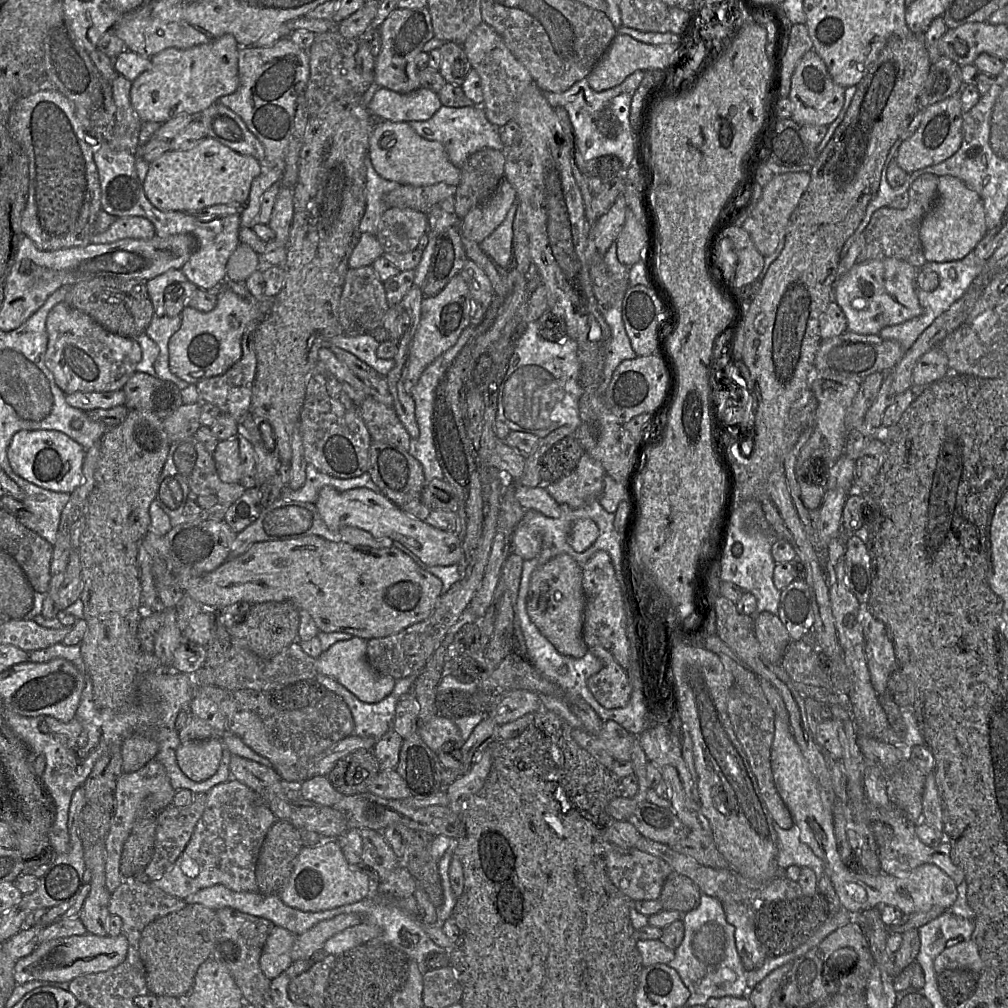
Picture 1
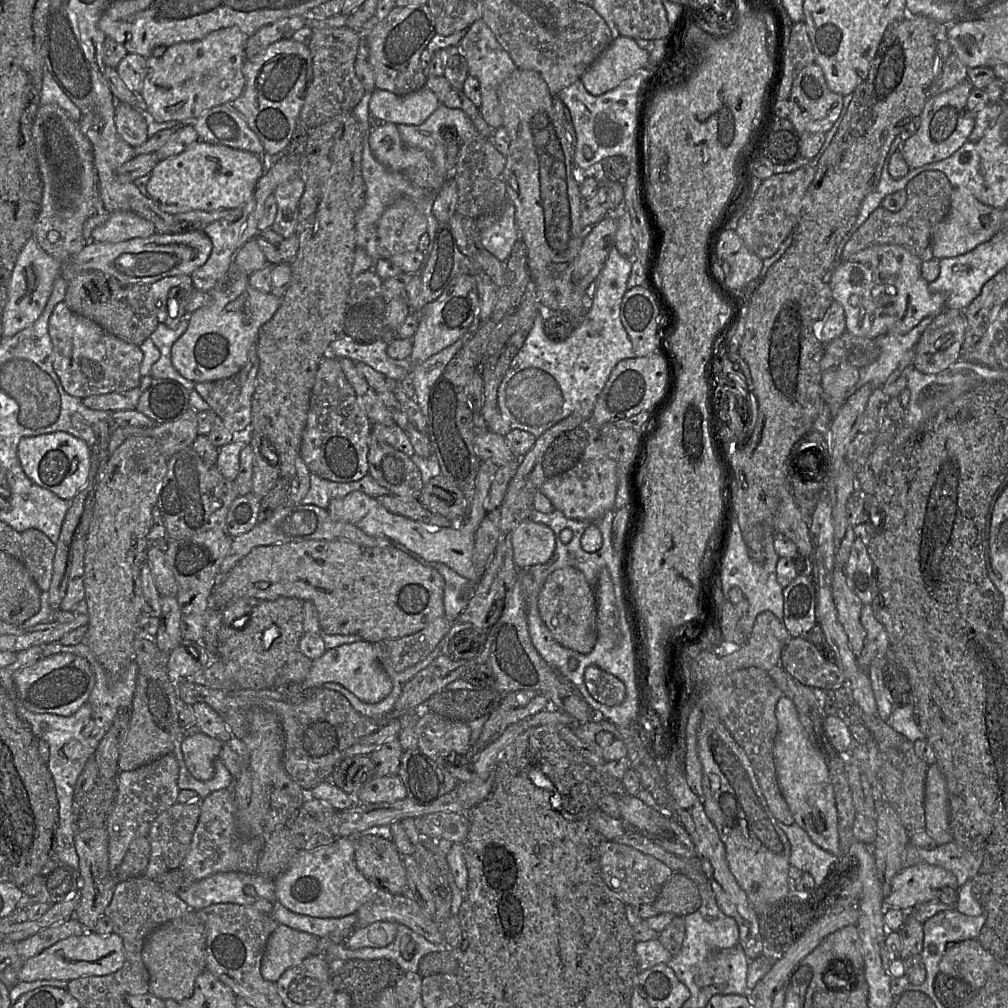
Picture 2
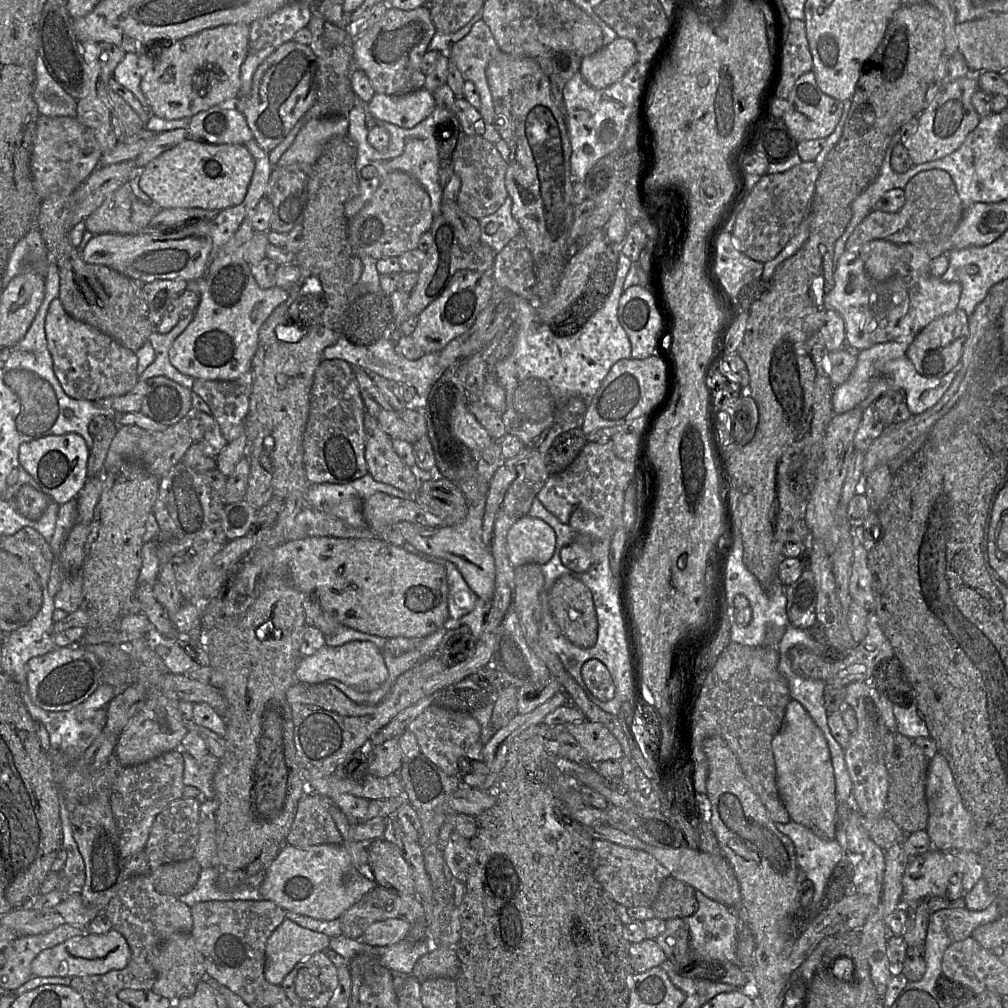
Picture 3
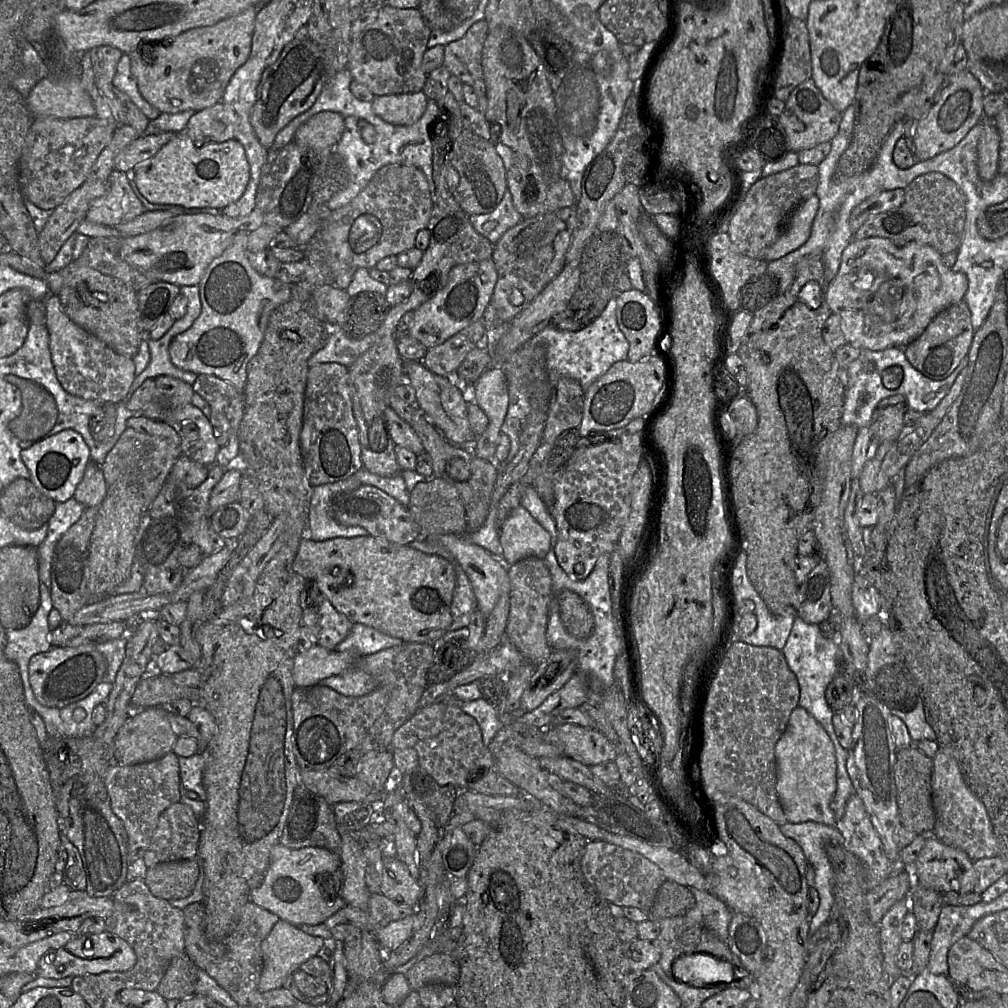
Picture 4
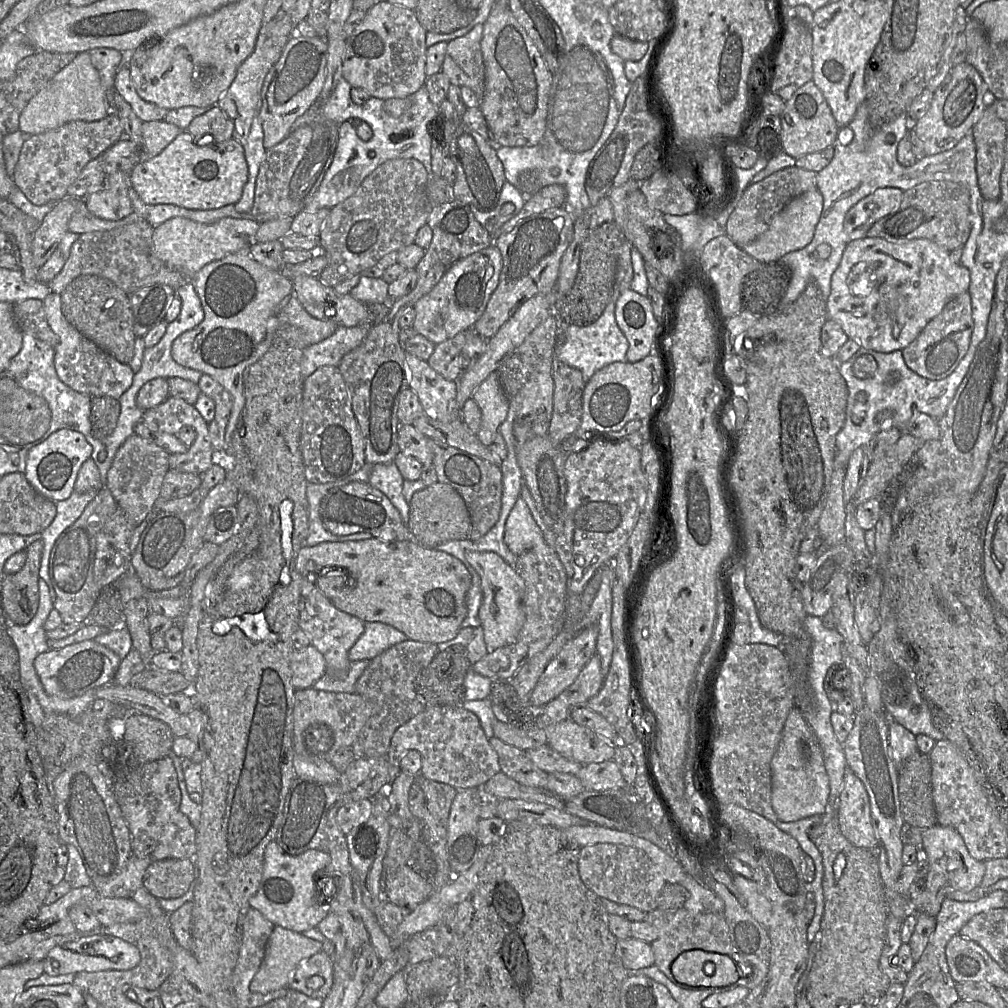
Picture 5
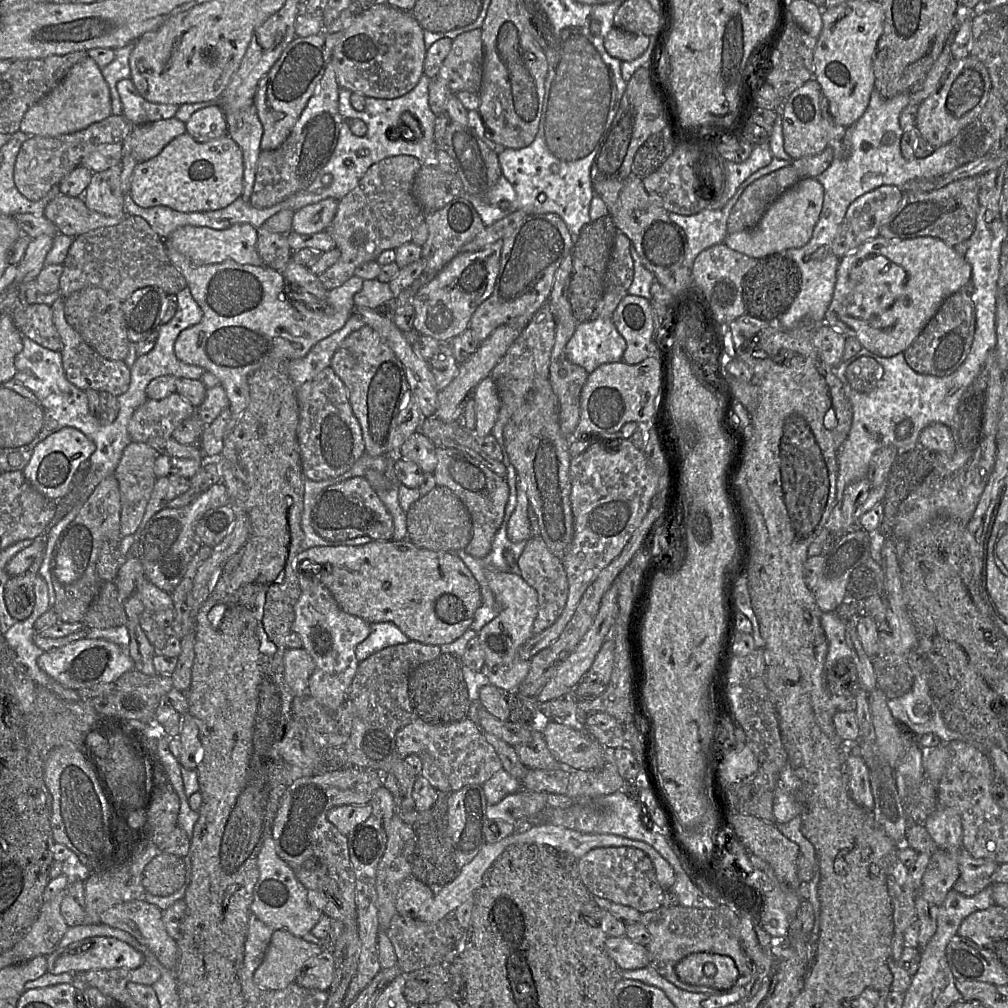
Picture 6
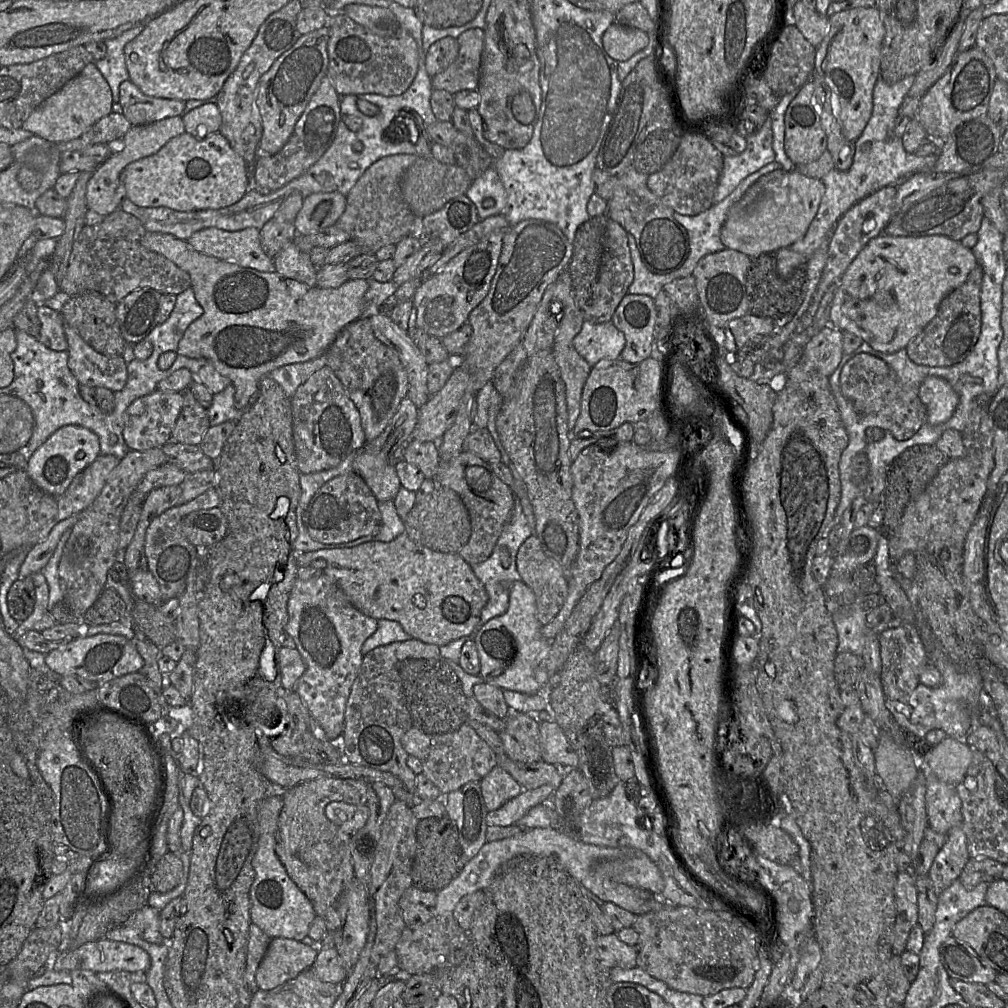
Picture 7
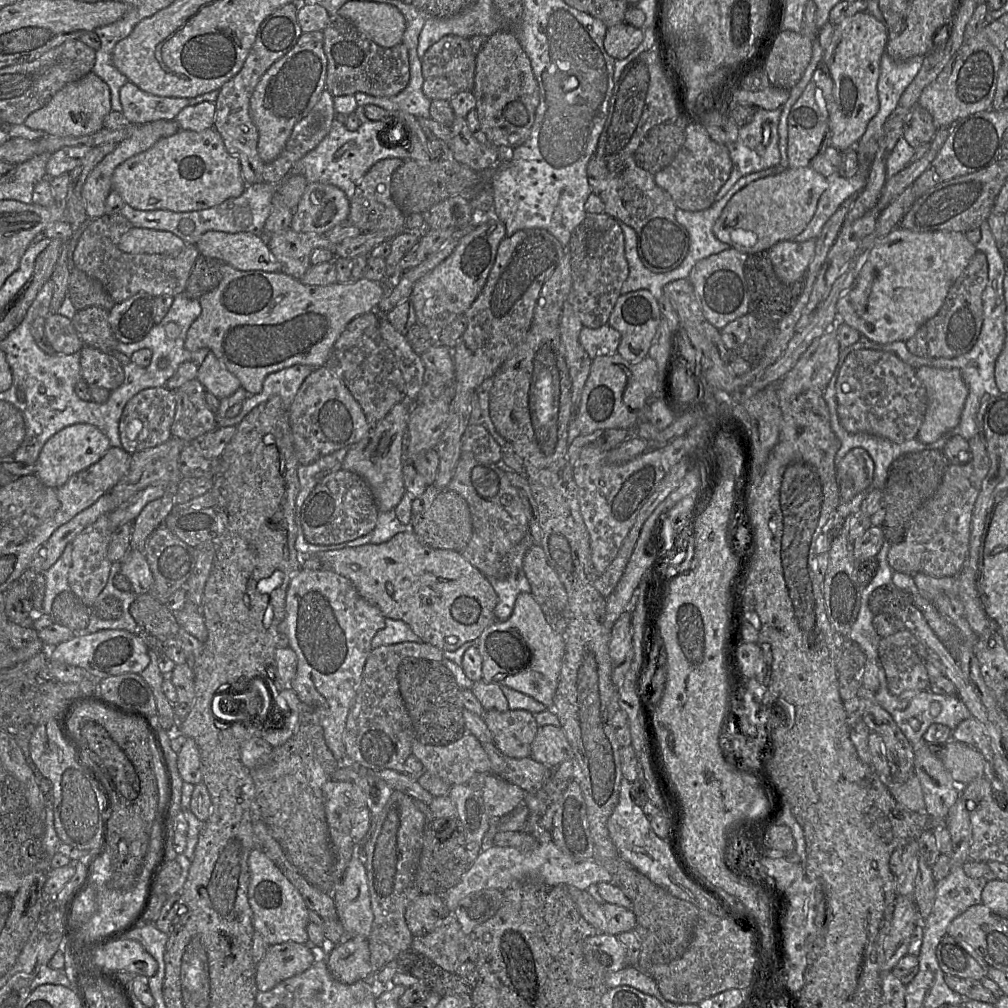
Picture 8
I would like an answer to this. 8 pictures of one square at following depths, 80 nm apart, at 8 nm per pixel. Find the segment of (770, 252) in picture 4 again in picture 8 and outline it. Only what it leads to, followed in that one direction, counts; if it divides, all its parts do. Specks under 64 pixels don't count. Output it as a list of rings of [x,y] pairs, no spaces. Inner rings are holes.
[[[810,166],[789,168],[776,175],[766,176],[748,184],[729,200],[713,226],[713,233],[720,241],[747,255],[768,251],[777,242],[794,240],[806,228],[827,187],[827,178]]]

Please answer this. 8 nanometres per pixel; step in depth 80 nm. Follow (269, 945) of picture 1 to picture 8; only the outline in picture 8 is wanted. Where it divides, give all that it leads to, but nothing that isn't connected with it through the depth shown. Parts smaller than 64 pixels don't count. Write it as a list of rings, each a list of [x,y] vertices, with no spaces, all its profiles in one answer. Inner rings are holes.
[[[285,942],[270,946],[256,966],[258,991],[269,991],[282,981],[308,970],[316,961],[310,946]]]

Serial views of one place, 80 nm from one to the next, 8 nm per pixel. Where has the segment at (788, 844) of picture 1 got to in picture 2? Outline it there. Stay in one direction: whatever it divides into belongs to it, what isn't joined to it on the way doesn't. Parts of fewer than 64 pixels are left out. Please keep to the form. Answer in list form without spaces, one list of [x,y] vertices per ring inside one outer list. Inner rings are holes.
[[[777,821],[778,827],[785,833],[790,843],[790,866],[809,873],[816,888],[819,888],[828,876],[838,857],[816,845],[799,825],[785,825]]]

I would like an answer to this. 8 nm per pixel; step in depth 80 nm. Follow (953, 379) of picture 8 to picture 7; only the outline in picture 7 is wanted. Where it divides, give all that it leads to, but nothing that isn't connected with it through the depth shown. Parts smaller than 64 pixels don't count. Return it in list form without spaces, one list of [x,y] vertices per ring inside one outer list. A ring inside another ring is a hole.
[[[936,376],[922,382],[919,396],[926,406],[926,422],[933,426],[951,419],[959,404],[959,396],[950,383]]]

